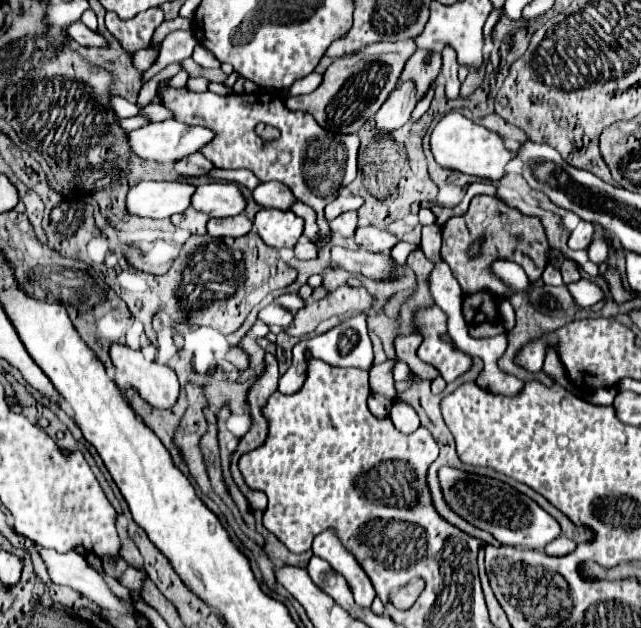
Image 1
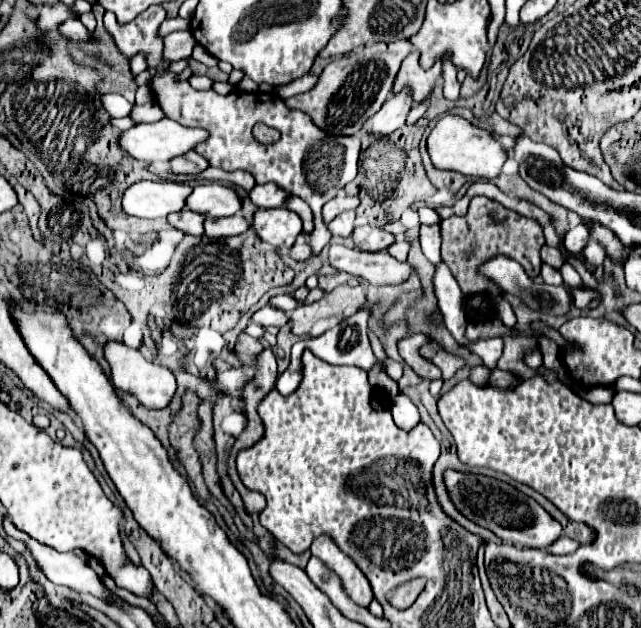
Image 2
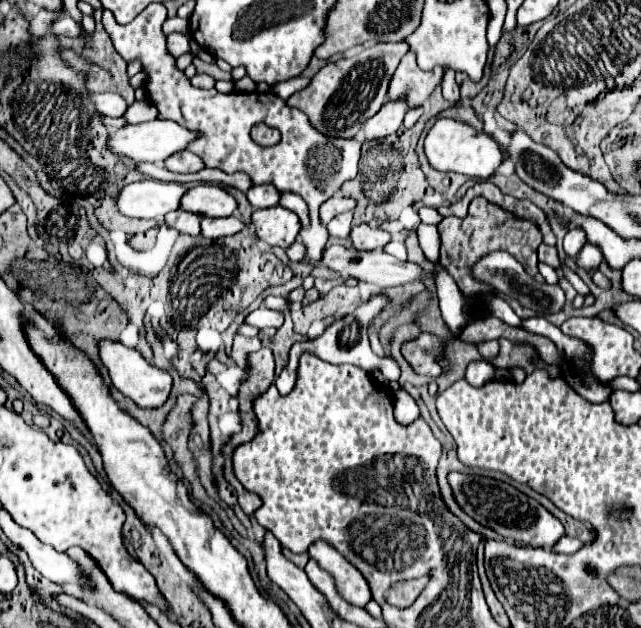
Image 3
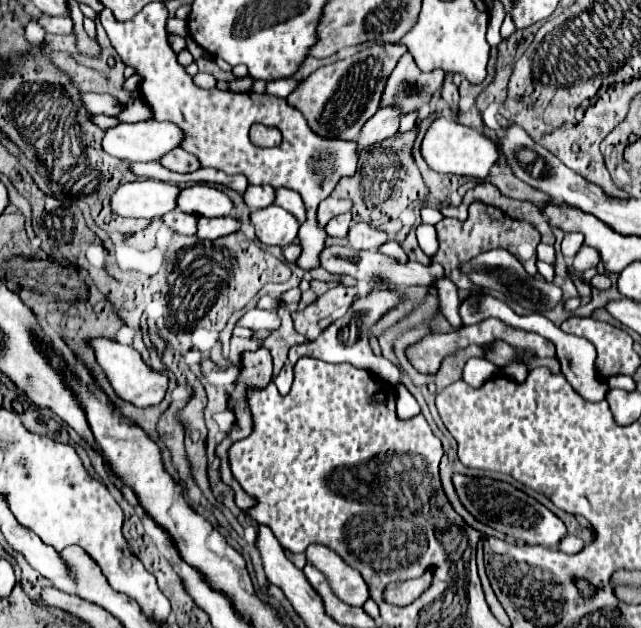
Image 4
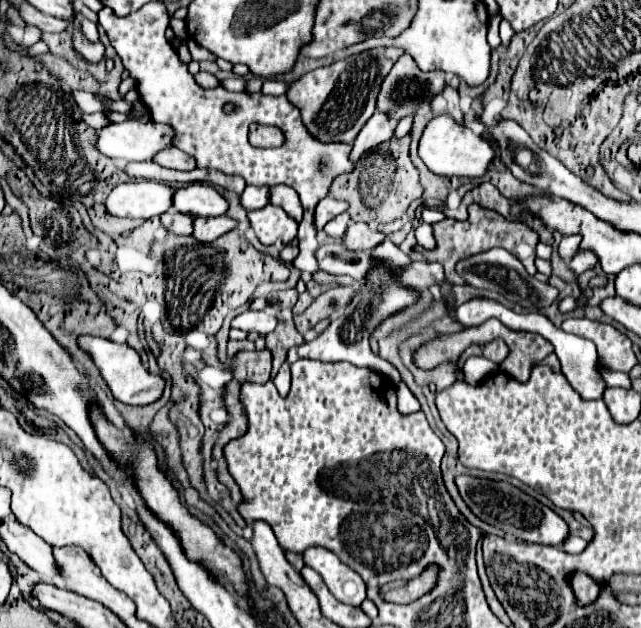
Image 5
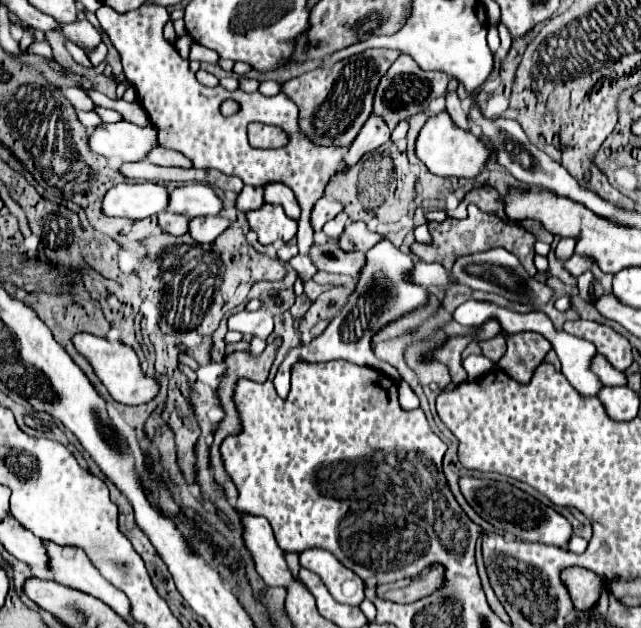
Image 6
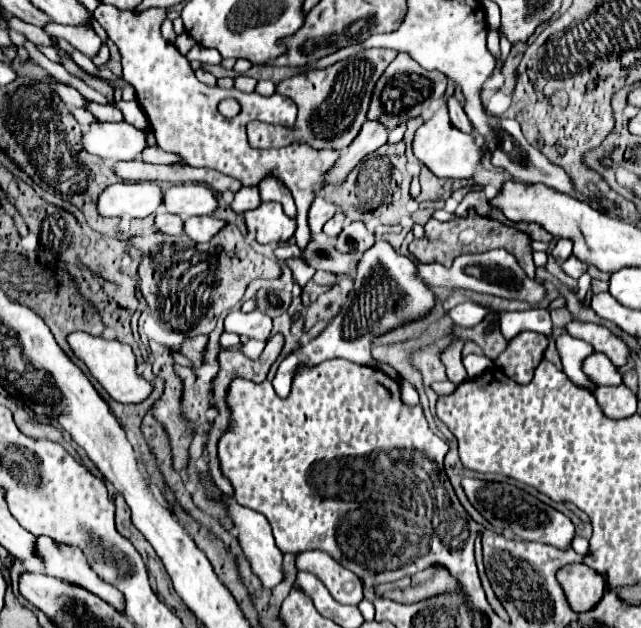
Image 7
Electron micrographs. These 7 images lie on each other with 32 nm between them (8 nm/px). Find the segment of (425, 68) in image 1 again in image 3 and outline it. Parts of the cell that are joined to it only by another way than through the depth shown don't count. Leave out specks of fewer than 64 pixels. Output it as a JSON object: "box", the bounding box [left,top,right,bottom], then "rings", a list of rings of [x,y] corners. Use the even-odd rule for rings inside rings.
{"box":[388,52,442,108],"rings":[[[408,52],[392,76],[388,98],[406,98],[410,108],[422,106],[430,98],[432,90],[442,82],[442,76],[442,68],[432,68],[428,72],[420,70],[416,64],[416,54]]]}

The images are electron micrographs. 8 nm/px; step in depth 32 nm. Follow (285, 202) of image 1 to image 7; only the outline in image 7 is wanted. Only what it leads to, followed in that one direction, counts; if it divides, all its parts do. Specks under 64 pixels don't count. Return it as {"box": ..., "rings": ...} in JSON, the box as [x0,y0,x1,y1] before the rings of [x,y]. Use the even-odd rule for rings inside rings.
{"box":[232,186,260,212],"rings":[[[244,186],[232,200],[232,208],[234,212],[246,212],[246,210],[254,210],[260,206],[260,192],[258,186]]]}

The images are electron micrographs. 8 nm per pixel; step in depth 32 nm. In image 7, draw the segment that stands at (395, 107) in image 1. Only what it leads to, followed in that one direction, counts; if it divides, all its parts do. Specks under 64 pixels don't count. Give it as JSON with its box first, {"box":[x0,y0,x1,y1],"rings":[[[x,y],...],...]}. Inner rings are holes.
{"box":[324,120,388,186],"rings":[[[368,120],[364,122],[360,134],[354,138],[354,142],[342,152],[342,156],[338,158],[336,166],[328,172],[324,186],[328,184],[340,184],[350,170],[370,152],[376,152],[380,146],[384,146],[388,142],[388,128],[384,128],[384,124],[380,124],[378,120]]]}

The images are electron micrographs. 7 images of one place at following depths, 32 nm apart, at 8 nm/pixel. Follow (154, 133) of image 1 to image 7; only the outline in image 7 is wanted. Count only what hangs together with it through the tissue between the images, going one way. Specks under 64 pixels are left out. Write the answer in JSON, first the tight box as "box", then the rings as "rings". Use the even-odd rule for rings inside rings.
{"box":[82,122,152,162],"rings":[[[96,122],[92,124],[82,138],[84,148],[90,154],[96,154],[110,162],[120,160],[136,160],[142,150],[148,148],[148,134],[152,130],[140,130],[128,122]]]}

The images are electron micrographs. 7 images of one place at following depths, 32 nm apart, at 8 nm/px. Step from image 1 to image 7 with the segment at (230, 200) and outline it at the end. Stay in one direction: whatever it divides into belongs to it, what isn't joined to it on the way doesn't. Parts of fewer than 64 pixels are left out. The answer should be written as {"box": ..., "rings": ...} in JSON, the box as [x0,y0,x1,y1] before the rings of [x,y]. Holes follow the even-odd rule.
{"box":[164,184,218,220],"rings":[[[180,184],[164,190],[164,210],[170,214],[178,214],[184,220],[190,216],[206,216],[214,214],[218,208],[218,200],[214,190],[204,184]]]}

